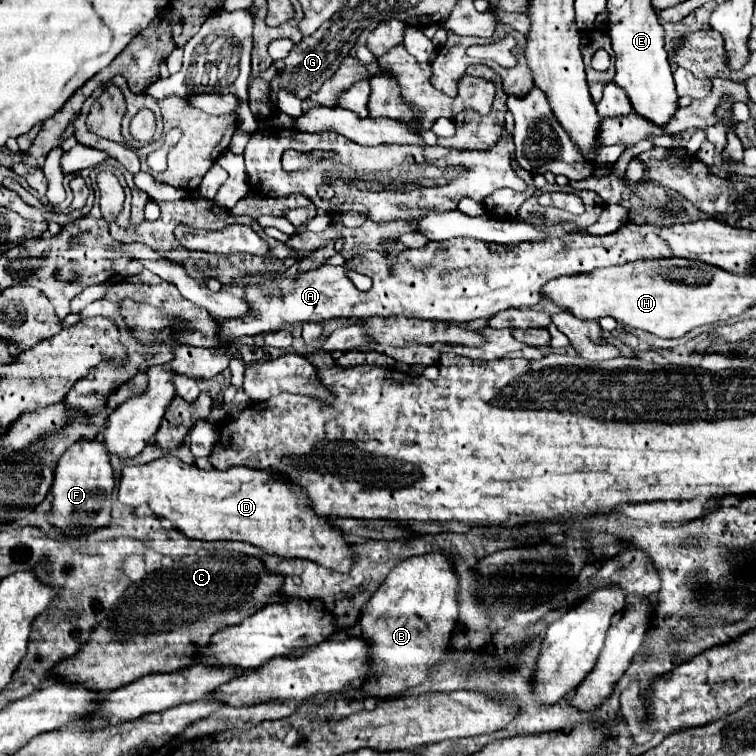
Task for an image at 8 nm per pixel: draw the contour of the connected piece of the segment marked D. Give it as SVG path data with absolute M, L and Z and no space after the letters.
M166 455L148 465L124 467L118 501L130 507L140 507L140 505L150 507L154 515L168 519L180 533L184 533L190 539L244 541L264 549L268 555L278 555L288 559L304 557L338 573L348 573L354 565L354 553L350 549L350 543L346 543L344 533L336 525L332 525L328 517L314 513L314 509L310 507L310 499L302 489L296 487L294 491L286 479L280 479L274 473L264 469L232 467L228 471L218 471L218 469L204 471L196 465L186 465L180 459Z

